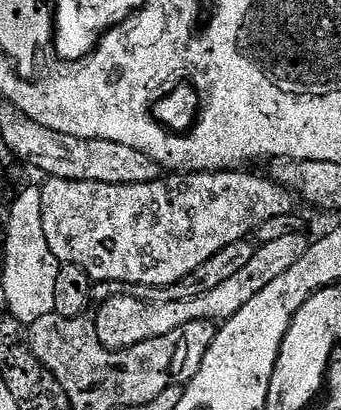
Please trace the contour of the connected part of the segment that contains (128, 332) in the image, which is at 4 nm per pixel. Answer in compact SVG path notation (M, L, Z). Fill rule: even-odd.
M282 233L274 237L239 273L219 283L215 289L194 297L191 301L166 301L163 305L142 300L137 295L113 296L101 302L102 310L96 313L99 335L110 350L137 350L149 341L169 338L192 321L207 319L229 319L234 317L245 304L266 285L285 273L310 250L311 242L302 233Z

